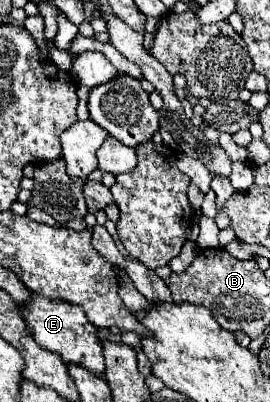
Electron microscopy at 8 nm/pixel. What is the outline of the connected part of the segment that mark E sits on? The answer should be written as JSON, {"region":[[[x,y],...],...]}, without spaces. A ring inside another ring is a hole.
{"region":[[[33,294],[33,300],[27,306],[21,306],[21,314],[25,316],[27,326],[33,332],[33,338],[43,348],[57,352],[65,364],[77,362],[77,366],[85,366],[91,374],[103,376],[105,362],[103,362],[101,340],[97,336],[97,328],[87,320],[81,306],[73,306],[73,304],[67,304],[61,300],[45,300],[45,298]]]}

